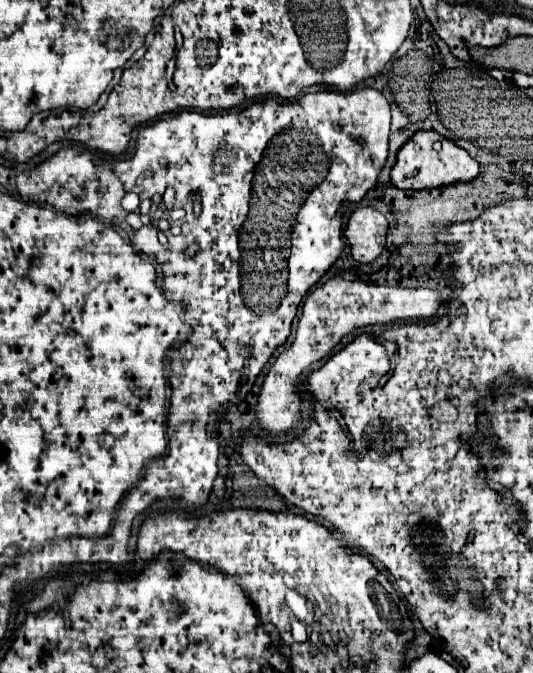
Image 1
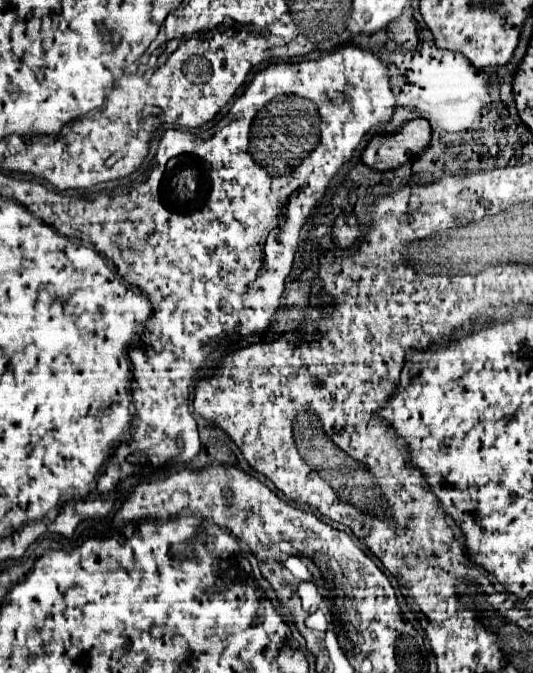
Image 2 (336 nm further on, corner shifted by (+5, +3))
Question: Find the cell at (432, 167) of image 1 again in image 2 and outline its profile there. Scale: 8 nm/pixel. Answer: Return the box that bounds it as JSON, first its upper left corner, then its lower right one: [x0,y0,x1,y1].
[361,119,429,171]

